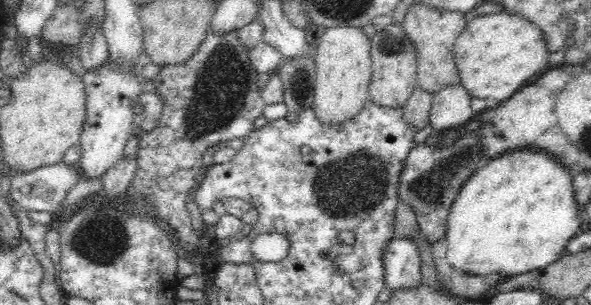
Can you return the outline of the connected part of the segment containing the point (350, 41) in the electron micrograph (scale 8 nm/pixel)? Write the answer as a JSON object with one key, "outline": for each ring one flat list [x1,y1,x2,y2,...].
{"outline":[[361,26,329,27,315,44,316,86,313,110,317,119,327,125,344,124,353,119,368,102,373,72,370,37]]}

